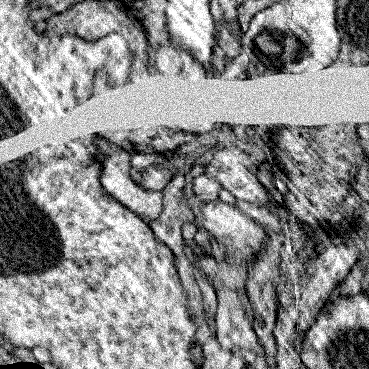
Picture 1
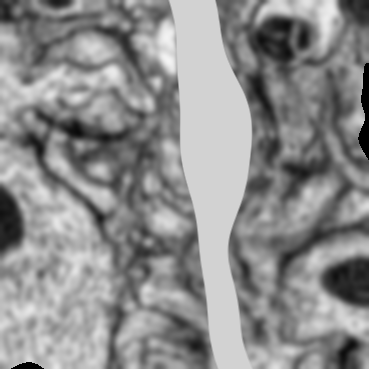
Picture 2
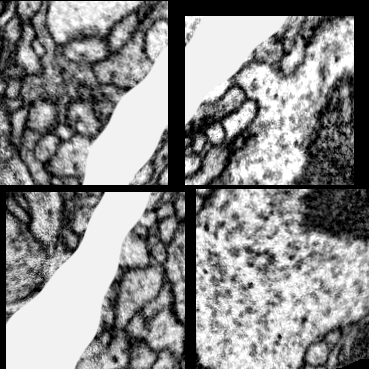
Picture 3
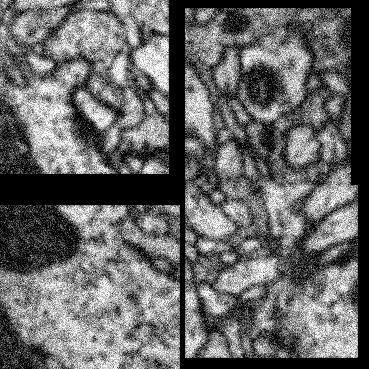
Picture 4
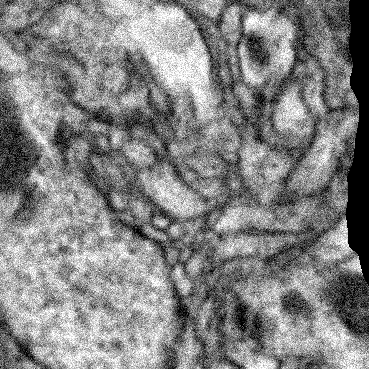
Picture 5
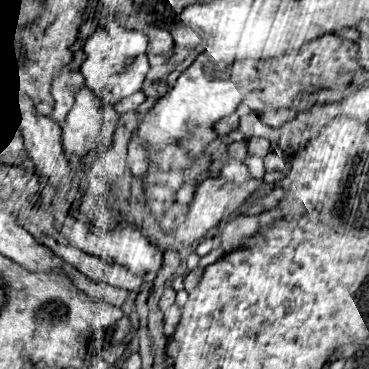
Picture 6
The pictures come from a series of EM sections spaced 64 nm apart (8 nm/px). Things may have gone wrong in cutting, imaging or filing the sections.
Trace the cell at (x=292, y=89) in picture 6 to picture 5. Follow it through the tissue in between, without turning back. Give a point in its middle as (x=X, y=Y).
(x=69, y=25)

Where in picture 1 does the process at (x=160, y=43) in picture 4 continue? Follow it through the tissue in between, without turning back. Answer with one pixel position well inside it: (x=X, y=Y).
(x=190, y=25)

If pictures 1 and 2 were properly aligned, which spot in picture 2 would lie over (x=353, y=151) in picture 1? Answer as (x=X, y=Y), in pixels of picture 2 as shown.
(x=323, y=90)

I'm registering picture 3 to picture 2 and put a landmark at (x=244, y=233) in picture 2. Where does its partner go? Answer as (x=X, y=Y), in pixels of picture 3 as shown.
(x=51, y=207)

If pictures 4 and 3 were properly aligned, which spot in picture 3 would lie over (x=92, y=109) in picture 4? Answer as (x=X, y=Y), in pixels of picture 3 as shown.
(x=244, y=115)

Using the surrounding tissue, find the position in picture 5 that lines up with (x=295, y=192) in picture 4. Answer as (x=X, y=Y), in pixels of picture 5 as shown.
(x=274, y=173)

